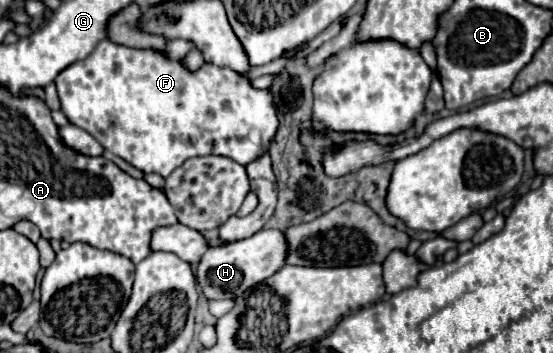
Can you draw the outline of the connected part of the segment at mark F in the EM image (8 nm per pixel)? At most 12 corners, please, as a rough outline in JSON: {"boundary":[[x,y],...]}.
{"boundary":[[102,40],[54,82],[62,112],[164,178],[248,166],[274,92]]}

